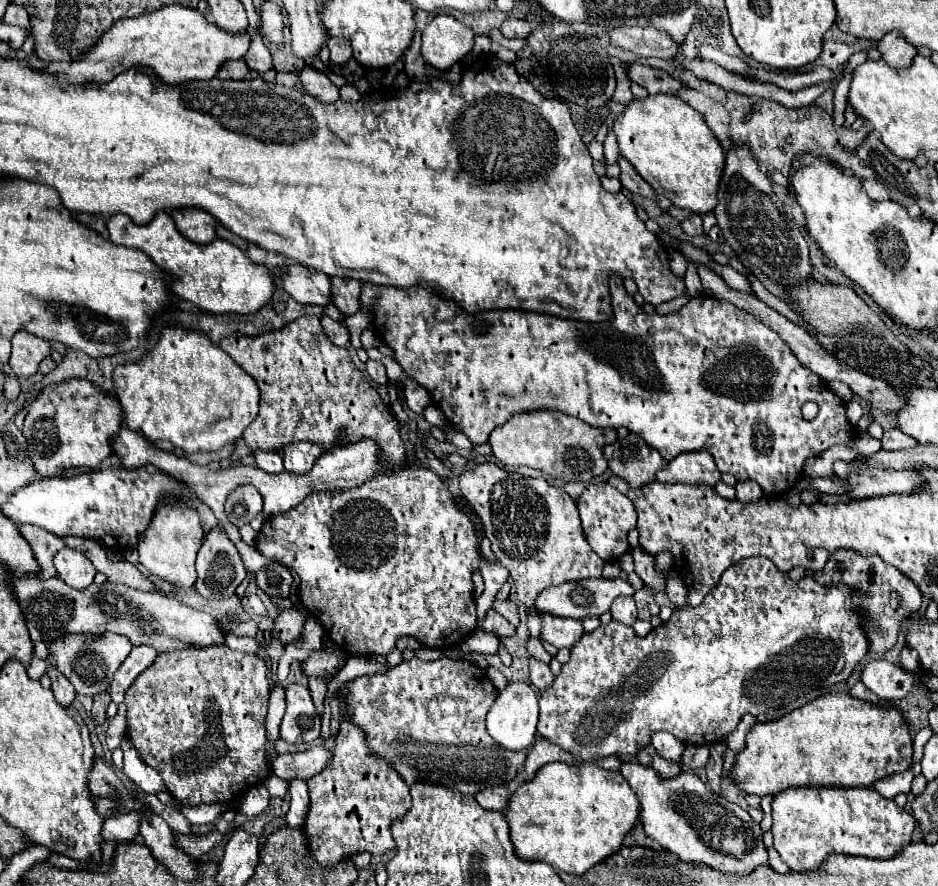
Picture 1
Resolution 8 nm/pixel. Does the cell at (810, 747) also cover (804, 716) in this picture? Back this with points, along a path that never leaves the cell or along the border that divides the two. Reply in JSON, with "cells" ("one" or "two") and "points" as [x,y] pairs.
{"cells":"one","points":[[812,729]]}

